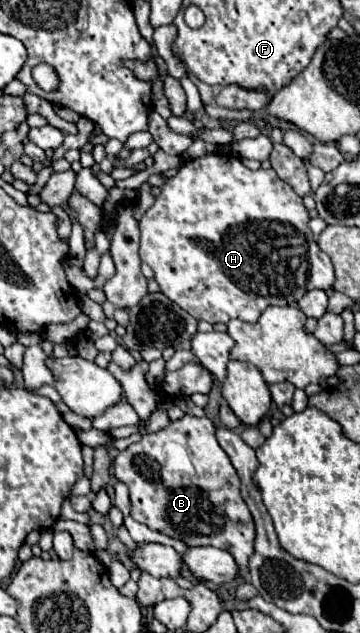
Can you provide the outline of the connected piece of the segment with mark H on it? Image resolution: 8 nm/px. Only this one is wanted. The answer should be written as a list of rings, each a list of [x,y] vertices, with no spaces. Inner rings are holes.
[[[229,153],[185,161],[177,175],[163,183],[159,197],[145,211],[139,229],[141,261],[153,269],[161,293],[195,319],[209,321],[211,325],[227,323],[229,319],[257,323],[267,307],[293,307],[307,291],[329,291],[335,281],[331,259],[319,249],[309,231],[309,215],[303,199],[273,169],[251,171],[239,157]]]

